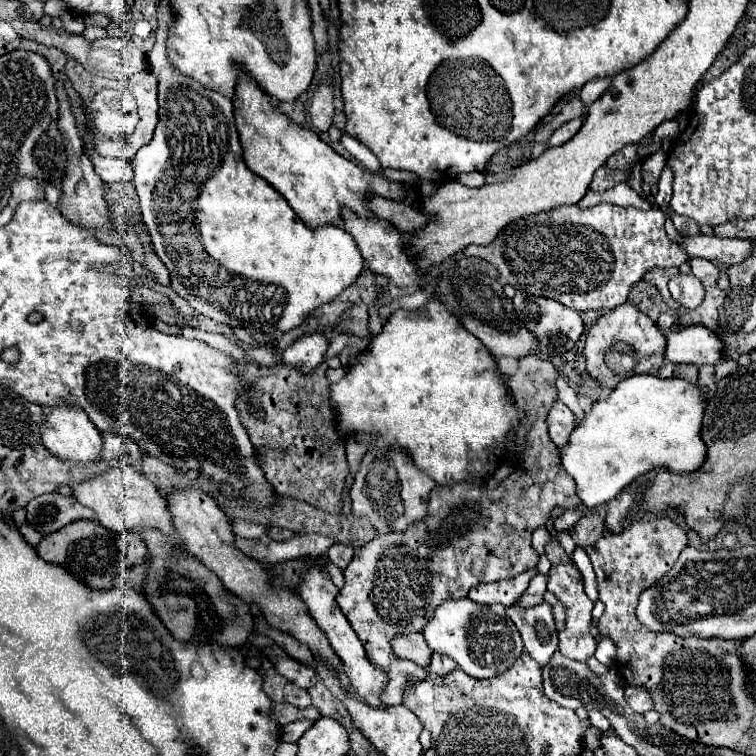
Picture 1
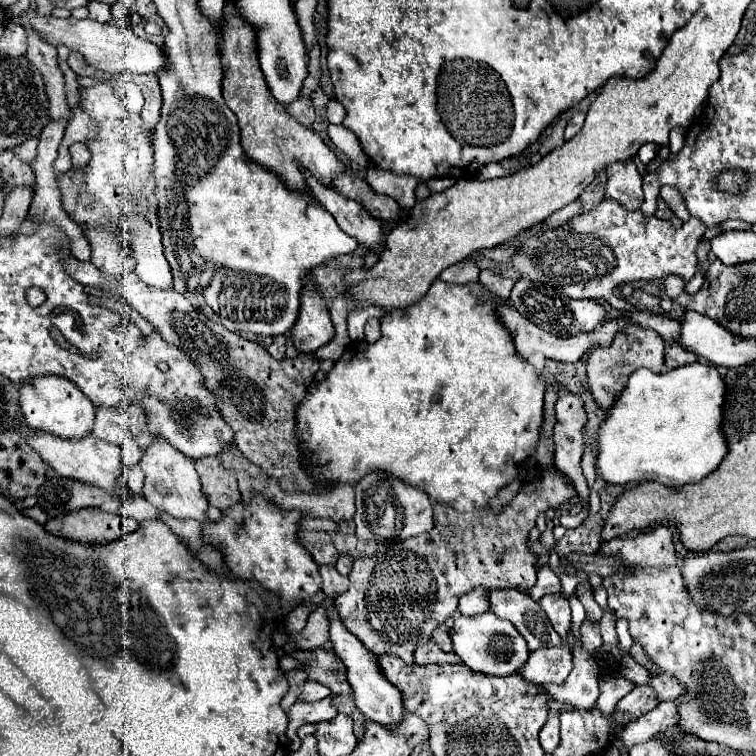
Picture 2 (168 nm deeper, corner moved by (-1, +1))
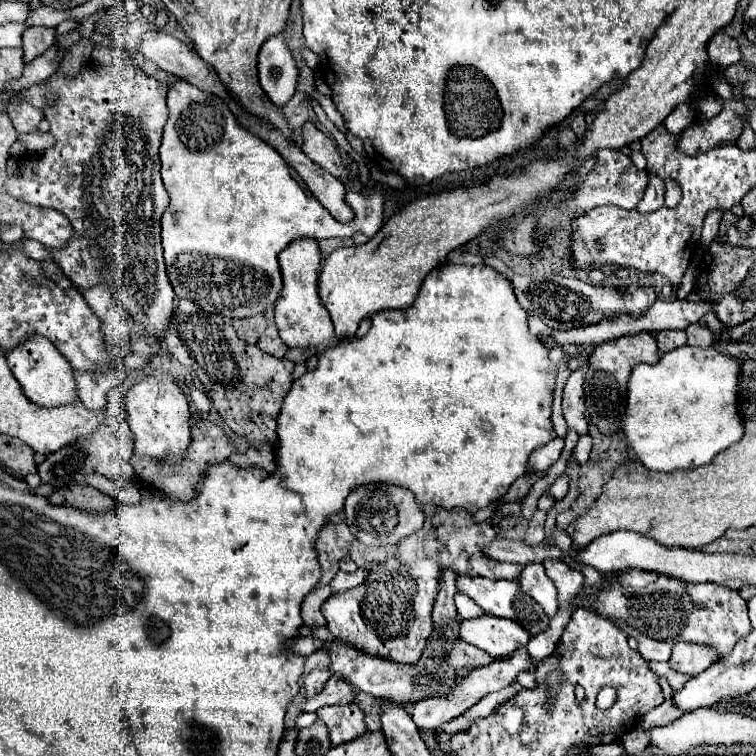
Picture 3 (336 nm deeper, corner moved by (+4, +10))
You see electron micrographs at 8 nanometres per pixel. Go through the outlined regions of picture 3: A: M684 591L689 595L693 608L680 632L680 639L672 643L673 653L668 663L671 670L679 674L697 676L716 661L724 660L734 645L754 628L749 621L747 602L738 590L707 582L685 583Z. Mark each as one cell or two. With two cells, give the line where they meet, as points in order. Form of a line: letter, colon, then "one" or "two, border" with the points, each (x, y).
A: two, border (679, 640), (712, 647), (717, 653), (718, 660)

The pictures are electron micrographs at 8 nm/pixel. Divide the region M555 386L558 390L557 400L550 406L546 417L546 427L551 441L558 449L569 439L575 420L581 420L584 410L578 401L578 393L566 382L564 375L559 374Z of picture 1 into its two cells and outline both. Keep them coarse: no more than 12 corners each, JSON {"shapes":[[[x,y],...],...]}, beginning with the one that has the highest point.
{"shapes":[[[559,374],[555,386],[558,400],[568,406],[576,420],[581,420],[584,410],[578,393]],[[555,400],[546,417],[551,441],[561,449],[575,420],[561,400]]]}

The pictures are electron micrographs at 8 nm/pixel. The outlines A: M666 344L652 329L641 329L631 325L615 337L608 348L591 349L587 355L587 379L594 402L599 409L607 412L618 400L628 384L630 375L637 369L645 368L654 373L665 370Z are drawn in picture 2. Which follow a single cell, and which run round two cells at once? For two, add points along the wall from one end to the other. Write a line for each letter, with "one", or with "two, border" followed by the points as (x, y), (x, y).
A: one

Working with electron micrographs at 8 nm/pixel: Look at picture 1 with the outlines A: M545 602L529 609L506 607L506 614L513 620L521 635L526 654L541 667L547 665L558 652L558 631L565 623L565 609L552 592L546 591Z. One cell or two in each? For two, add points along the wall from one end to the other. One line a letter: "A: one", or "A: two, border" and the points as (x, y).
A: two, border (545, 602), (551, 607), (558, 630)

